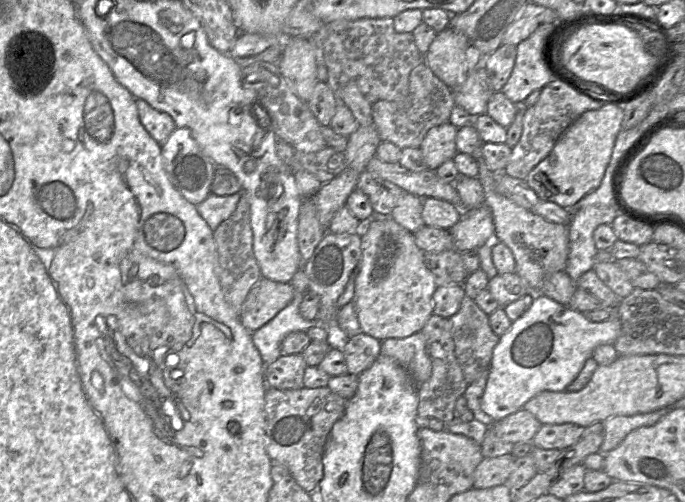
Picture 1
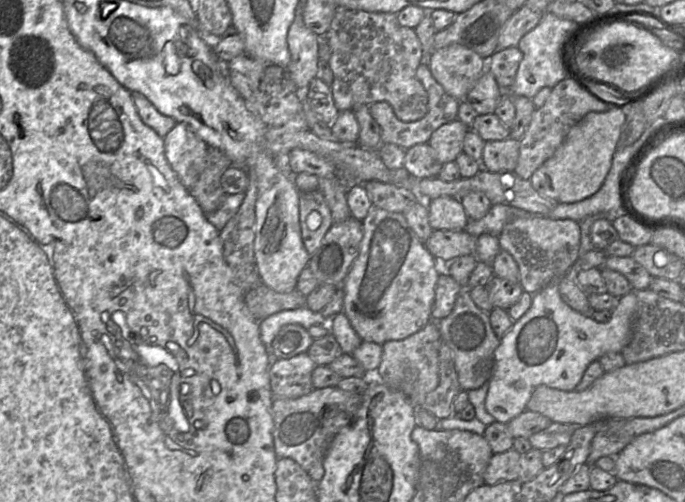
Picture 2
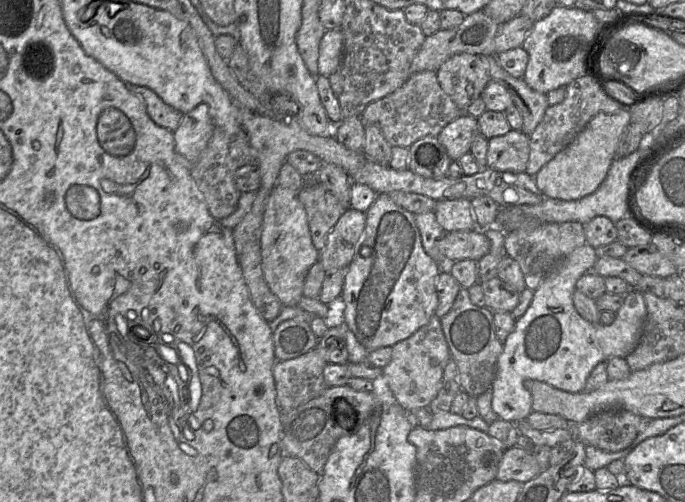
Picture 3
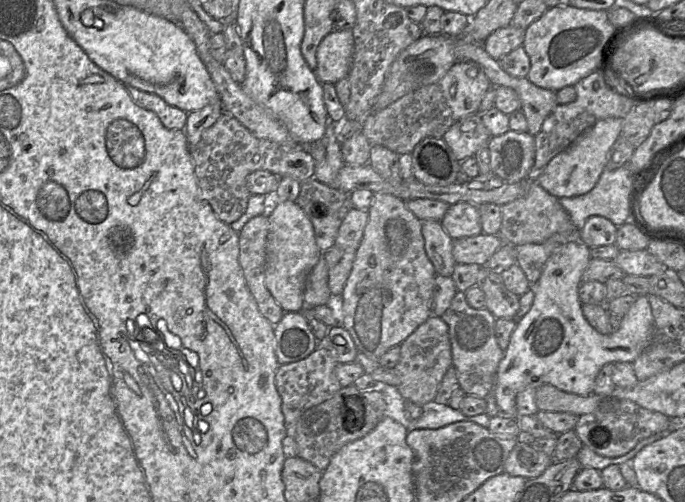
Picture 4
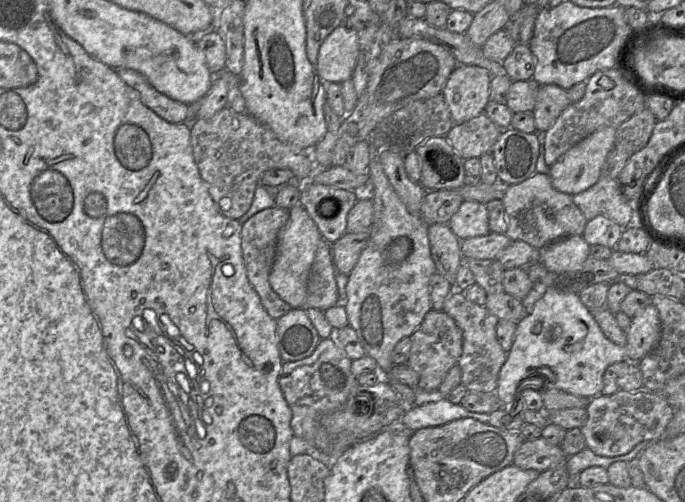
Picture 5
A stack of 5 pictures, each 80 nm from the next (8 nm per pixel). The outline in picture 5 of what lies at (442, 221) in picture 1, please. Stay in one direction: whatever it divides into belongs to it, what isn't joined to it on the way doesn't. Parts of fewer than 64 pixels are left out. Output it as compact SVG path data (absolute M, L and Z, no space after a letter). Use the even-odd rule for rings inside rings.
M464 200L447 225L461 241L490 233L486 205Z

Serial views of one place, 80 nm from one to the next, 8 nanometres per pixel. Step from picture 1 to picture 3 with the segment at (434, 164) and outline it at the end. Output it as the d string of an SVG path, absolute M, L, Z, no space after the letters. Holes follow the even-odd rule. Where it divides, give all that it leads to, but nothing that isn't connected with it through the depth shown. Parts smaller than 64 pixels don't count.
M461 114L445 126L436 137L451 160L458 161L464 154L469 153L473 140L479 134L477 119Z

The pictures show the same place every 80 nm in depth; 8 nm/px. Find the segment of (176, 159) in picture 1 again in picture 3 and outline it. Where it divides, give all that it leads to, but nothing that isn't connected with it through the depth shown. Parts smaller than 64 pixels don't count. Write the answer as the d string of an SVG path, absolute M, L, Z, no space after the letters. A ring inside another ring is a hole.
M200 104L183 115L178 128L173 131L175 149L193 164L205 149L215 126L206 104Z

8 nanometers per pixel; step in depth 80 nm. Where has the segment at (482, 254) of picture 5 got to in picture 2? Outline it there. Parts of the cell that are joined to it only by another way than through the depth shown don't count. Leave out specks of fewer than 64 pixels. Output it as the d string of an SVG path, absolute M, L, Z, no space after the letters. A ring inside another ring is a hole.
M433 230L423 244L441 265L447 265L459 256L475 255L477 237L465 230Z

